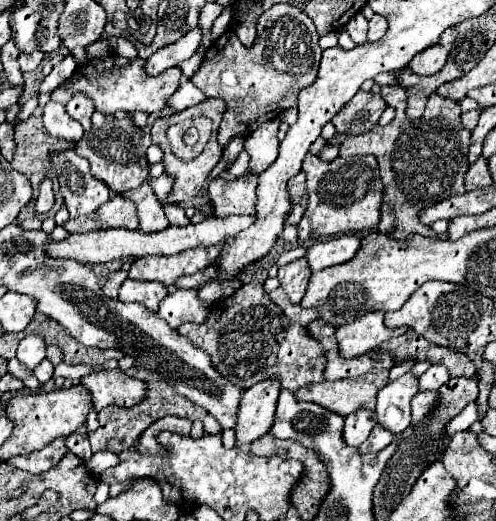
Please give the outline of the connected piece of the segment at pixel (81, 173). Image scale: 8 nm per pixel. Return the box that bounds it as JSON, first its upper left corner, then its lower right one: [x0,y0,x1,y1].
[50,147,110,217]

